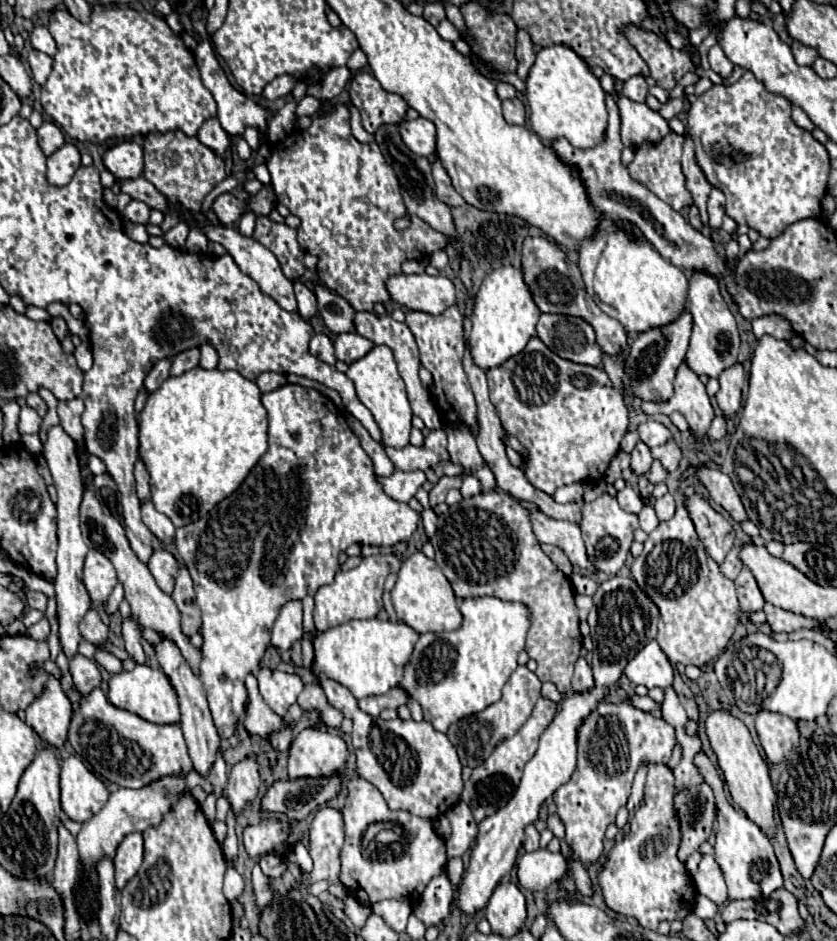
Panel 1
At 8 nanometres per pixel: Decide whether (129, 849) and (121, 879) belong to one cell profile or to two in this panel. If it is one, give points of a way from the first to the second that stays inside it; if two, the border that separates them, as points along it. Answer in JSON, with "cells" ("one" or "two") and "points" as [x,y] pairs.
{"cells":"one","points":[[122,876]]}

